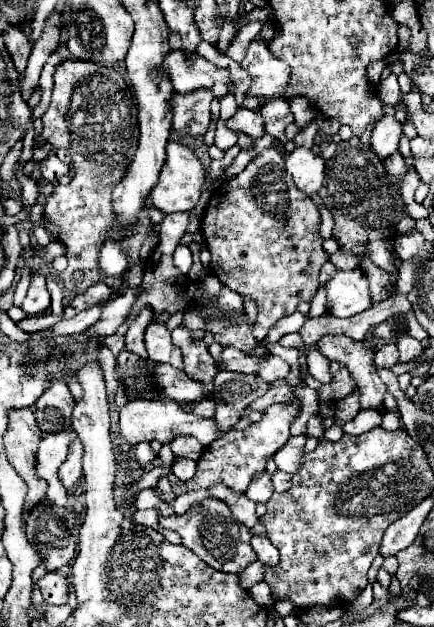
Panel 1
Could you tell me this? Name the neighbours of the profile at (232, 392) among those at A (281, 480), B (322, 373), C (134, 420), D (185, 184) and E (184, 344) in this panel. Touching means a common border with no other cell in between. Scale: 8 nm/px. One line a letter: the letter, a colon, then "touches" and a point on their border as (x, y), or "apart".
A: apart
B: apart
C: touches (216, 426)
D: apart
E: touches (213, 384)

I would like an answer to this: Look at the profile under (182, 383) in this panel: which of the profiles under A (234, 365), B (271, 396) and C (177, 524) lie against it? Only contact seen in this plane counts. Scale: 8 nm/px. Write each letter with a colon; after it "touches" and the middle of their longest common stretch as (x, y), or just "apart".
A: apart
B: apart
C: apart

